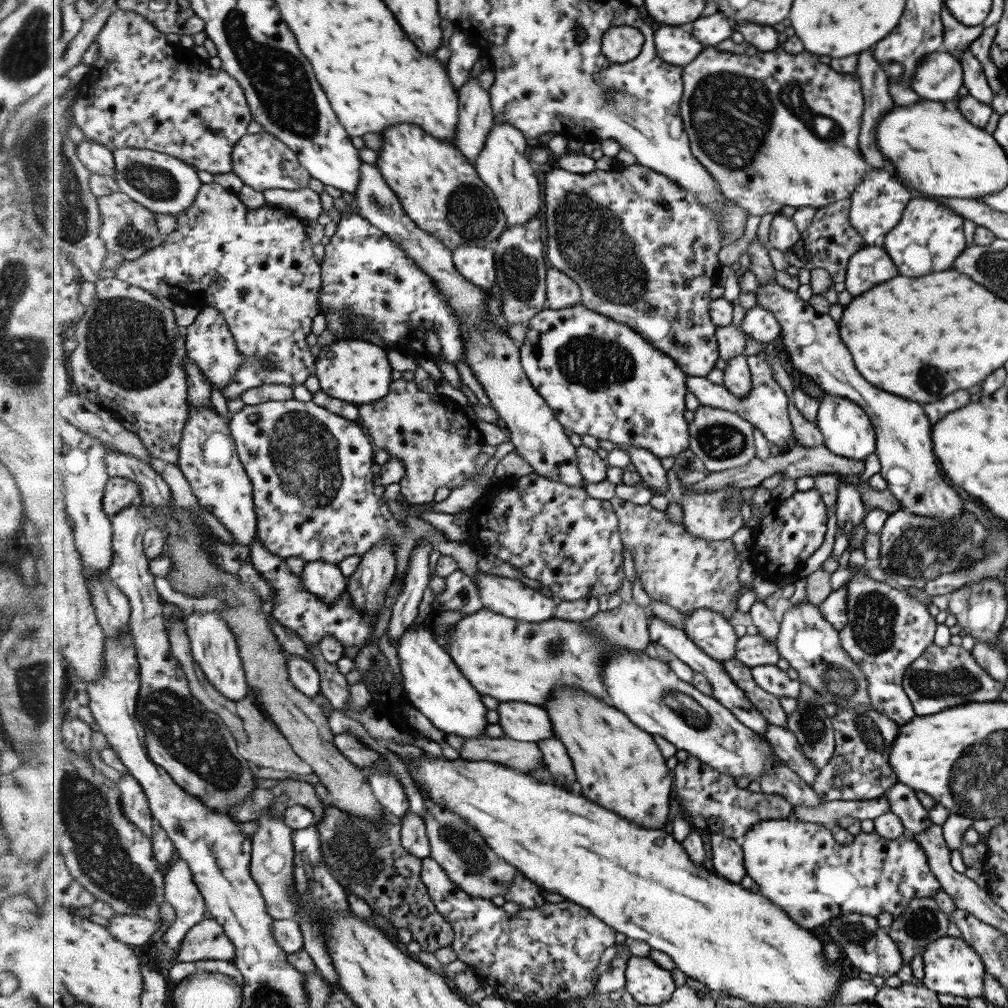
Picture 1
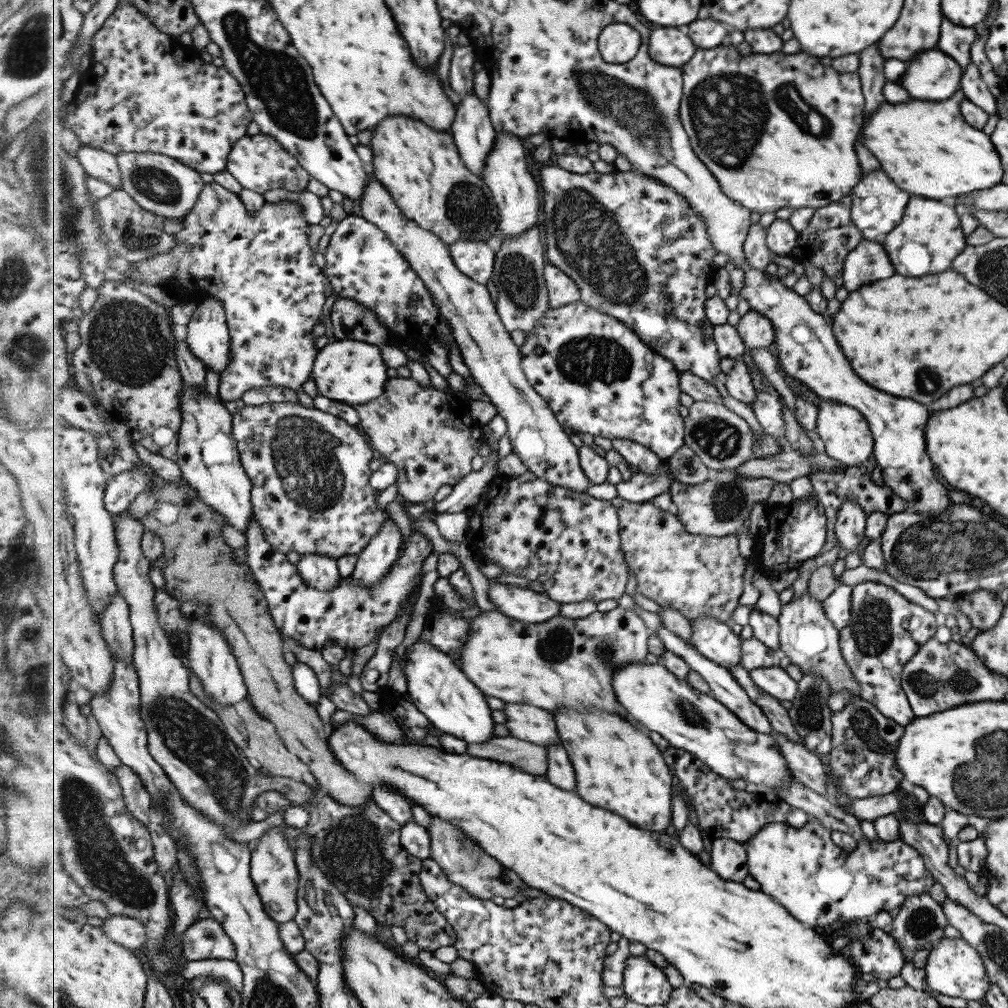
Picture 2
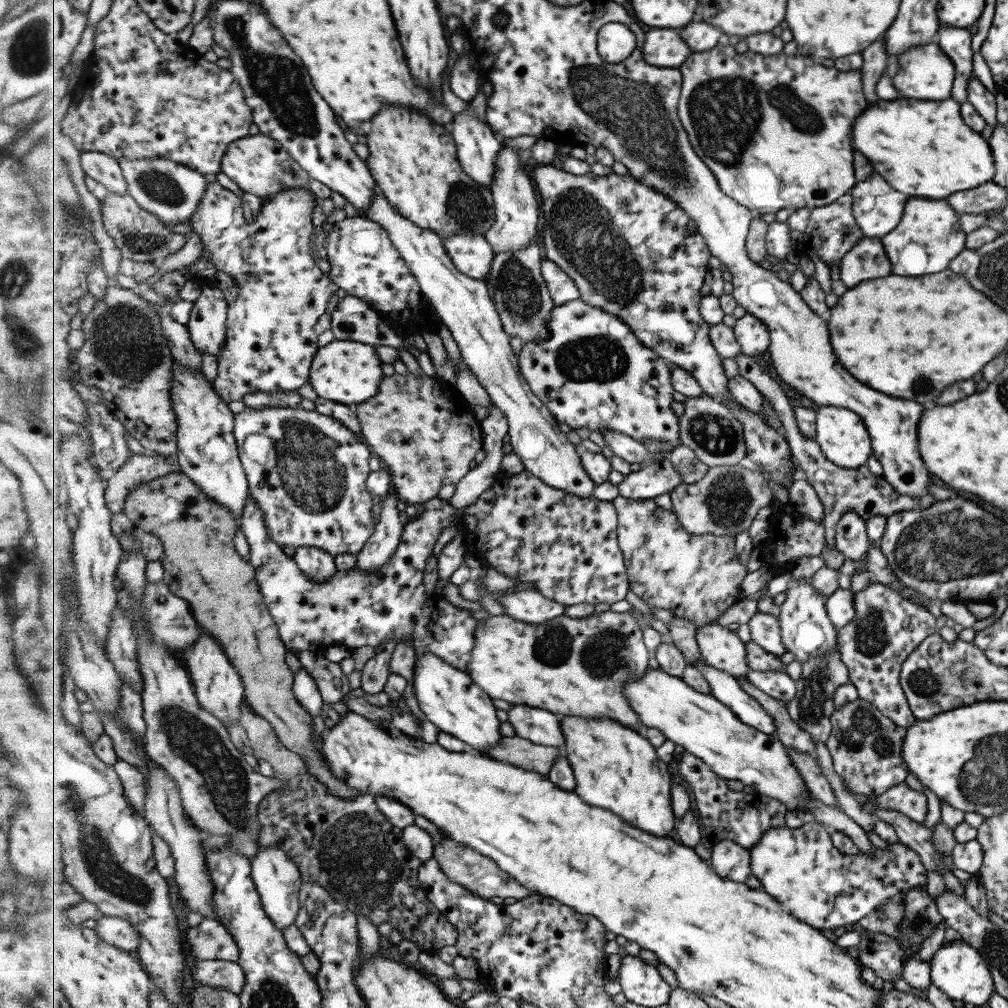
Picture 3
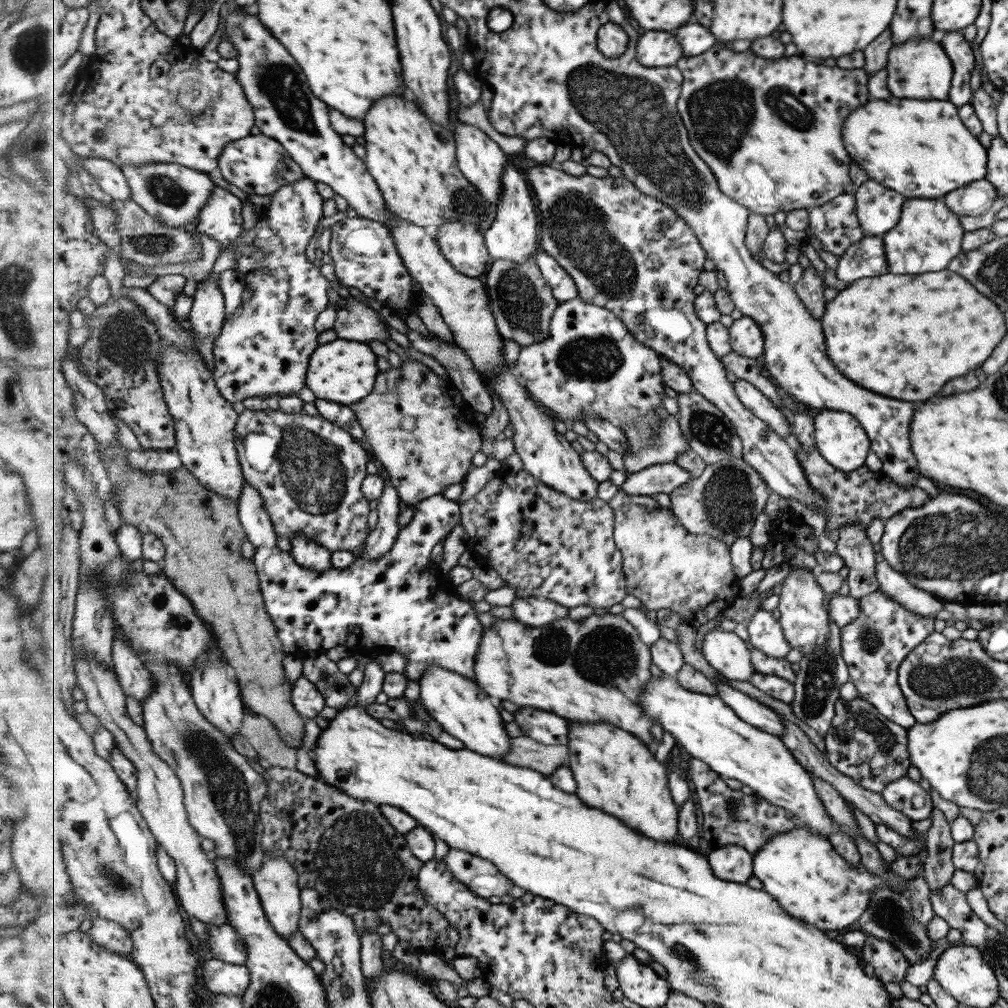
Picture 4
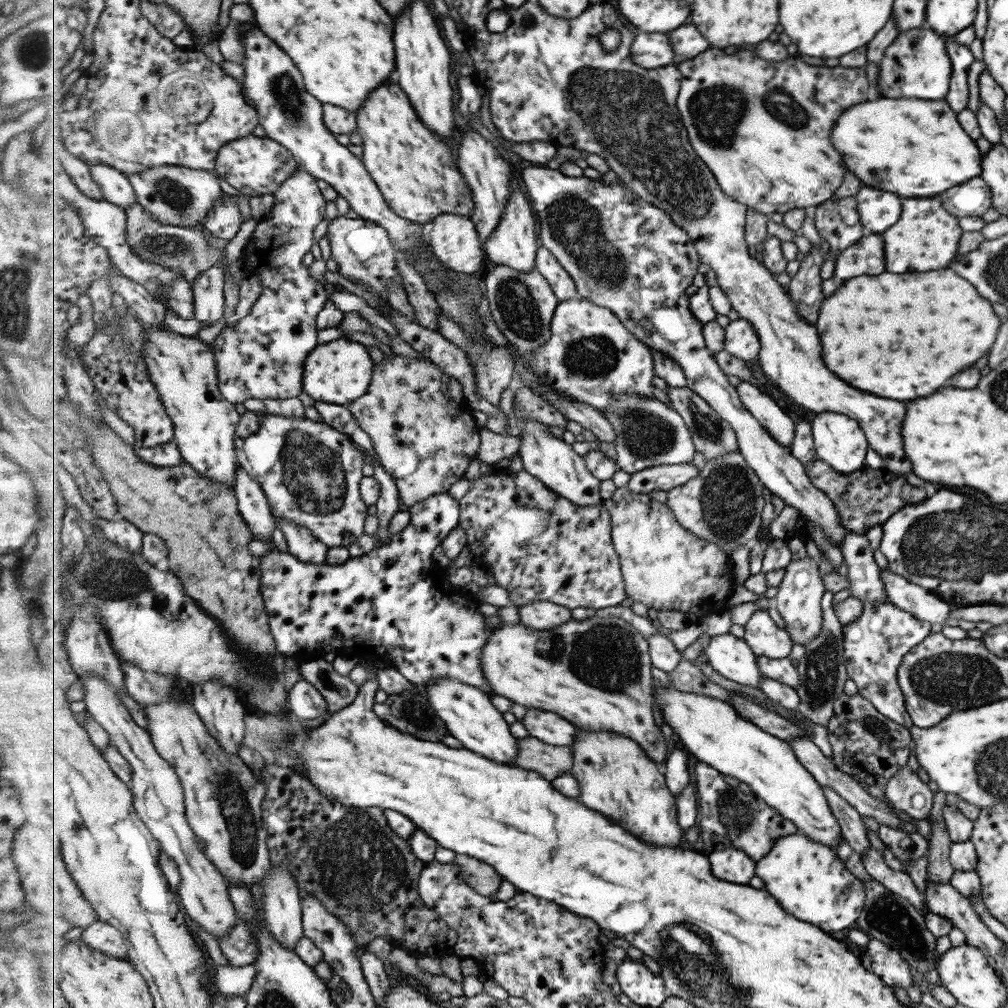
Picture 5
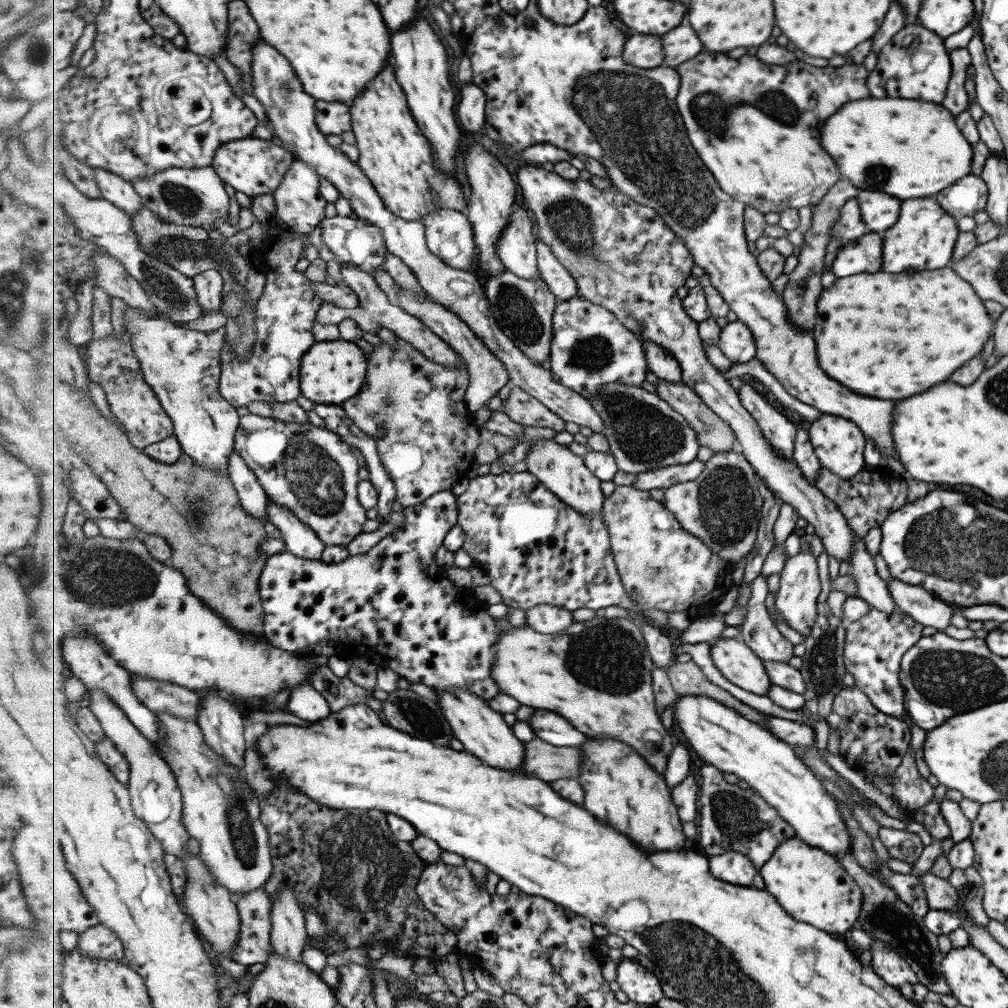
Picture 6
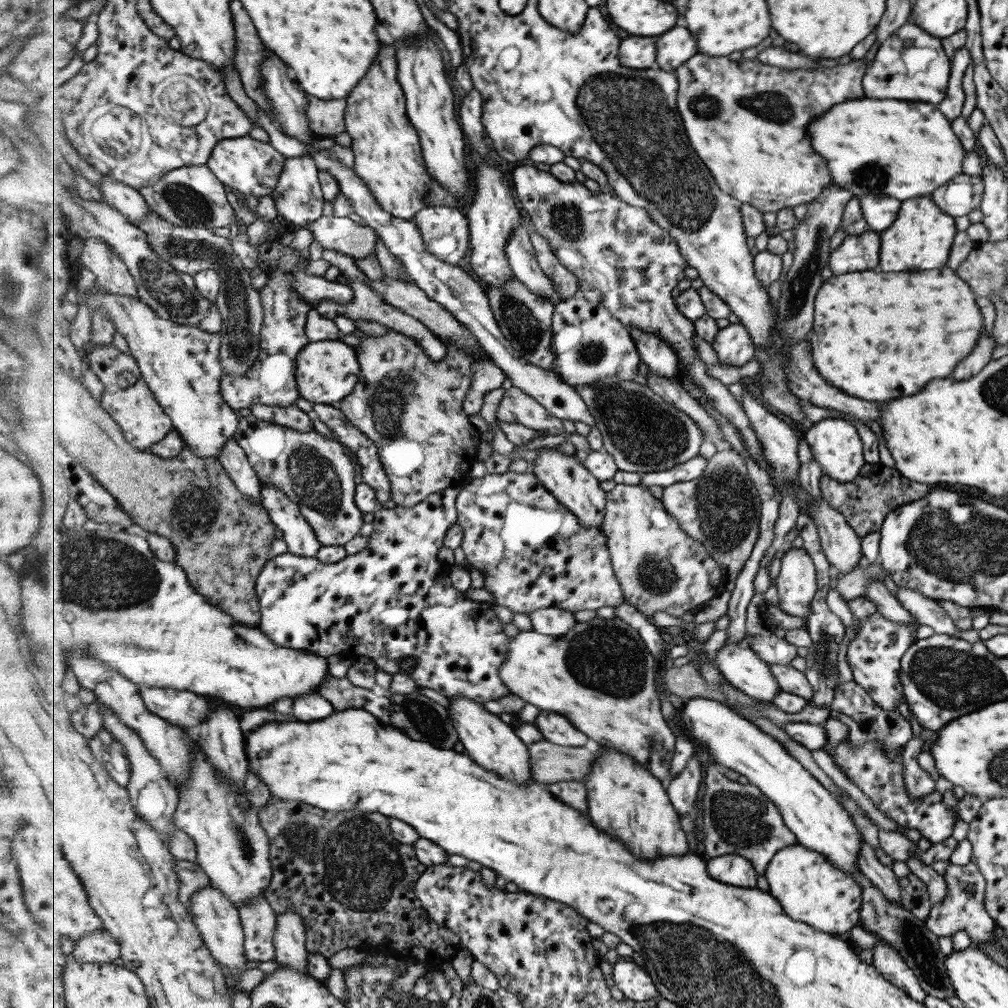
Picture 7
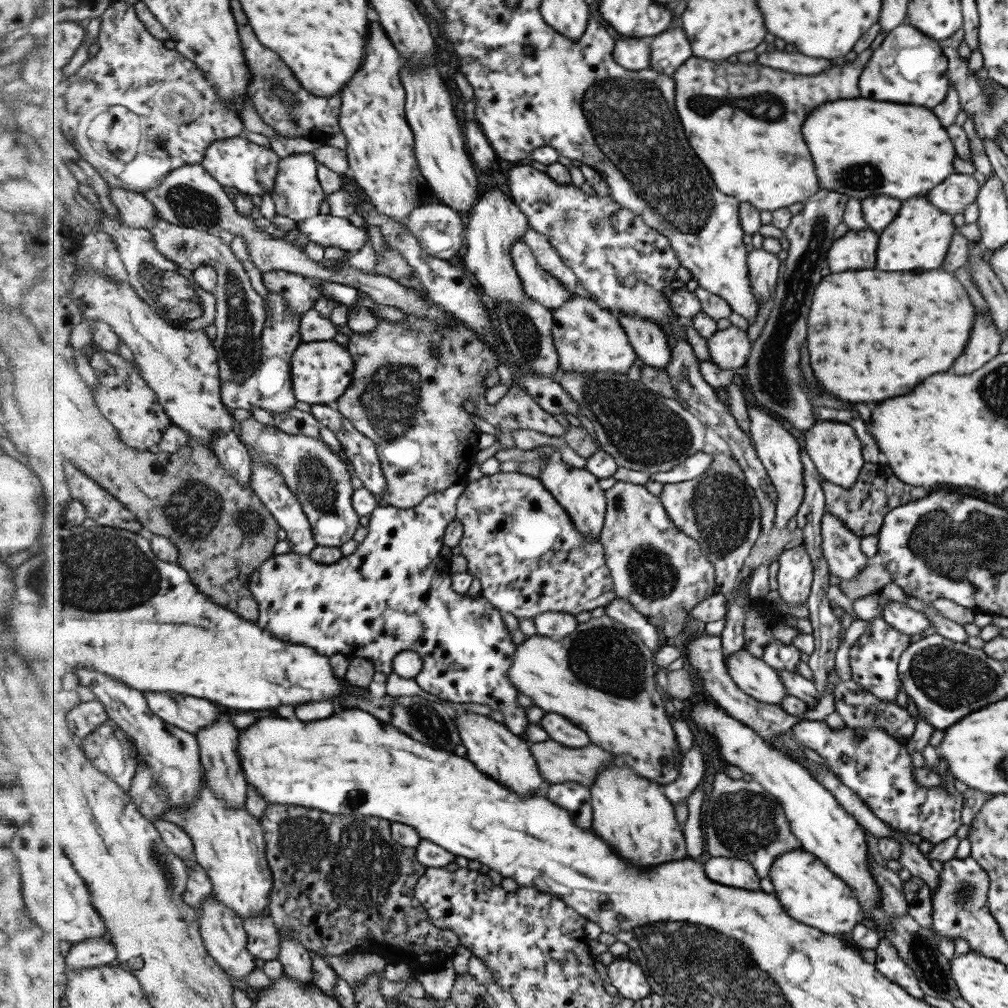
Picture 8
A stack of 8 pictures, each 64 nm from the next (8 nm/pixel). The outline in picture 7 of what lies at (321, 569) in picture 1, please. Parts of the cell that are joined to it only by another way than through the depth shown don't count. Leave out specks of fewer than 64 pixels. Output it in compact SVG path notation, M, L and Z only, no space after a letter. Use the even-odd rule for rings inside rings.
M260 482L262 486L262 505L271 515L274 523L283 532L283 539L287 541L290 556L316 557L322 547L318 541L314 528L308 524L307 519L300 511L300 506L294 503L291 498L284 495L284 492L269 483Z

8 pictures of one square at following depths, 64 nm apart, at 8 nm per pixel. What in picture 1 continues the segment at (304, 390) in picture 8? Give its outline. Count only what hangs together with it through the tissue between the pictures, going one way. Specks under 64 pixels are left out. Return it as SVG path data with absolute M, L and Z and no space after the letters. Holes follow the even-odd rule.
M343 339L325 345L316 358L315 375L321 380L320 390L357 406L382 400L390 394L393 384L393 368L389 364L387 353L381 345L359 339Z

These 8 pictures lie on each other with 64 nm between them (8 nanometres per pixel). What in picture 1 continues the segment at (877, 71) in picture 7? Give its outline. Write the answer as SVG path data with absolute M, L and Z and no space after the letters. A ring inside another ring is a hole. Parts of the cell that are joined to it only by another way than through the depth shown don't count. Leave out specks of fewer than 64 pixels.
M935 51L917 63L908 88L920 99L945 102L957 101L961 85L961 63L951 54Z

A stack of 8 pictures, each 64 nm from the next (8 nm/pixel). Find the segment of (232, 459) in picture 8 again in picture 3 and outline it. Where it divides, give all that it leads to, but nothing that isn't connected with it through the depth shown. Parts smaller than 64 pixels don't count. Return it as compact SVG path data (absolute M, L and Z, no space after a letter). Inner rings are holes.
M252 494L247 499L241 525L251 547L251 554L247 560L255 567L267 607L289 651L294 653L304 650L325 651L335 645L346 647L351 651L361 646L373 646L378 650L388 636L394 636L398 642L412 638L412 645L415 647L418 658L424 654L436 654L451 666L467 673L472 654L474 654L479 621L473 618L471 611L459 608L459 606L453 607L451 602L447 602L433 590L429 594L430 591L425 586L427 560L431 558L437 540L442 536L443 531L462 515L463 512L449 501L435 497L425 503L420 515L408 520L404 526L402 543L397 547L393 558L390 558L390 561L387 561L380 569L368 573L362 568L355 567L351 570L337 571L335 576L324 581L314 581L308 574L305 574L295 559L287 554L278 542L275 542L267 526L266 514ZM437 597L442 600L436 602L433 610L433 599Z

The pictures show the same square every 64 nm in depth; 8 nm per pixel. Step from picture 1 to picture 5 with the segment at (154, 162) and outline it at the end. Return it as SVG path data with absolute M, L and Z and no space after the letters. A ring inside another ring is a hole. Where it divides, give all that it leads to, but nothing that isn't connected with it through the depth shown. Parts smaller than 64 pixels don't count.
M167 165L128 173L127 176L137 193L138 203L155 219L166 225L182 227L203 225L210 210L226 196L219 184L219 177L217 178L211 170Z

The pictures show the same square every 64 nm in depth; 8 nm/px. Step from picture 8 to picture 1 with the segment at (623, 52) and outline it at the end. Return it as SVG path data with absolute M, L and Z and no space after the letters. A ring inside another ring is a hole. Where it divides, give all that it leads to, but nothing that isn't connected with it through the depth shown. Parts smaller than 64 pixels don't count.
M664 25L655 31L655 44L658 55L665 61L677 66L686 67L692 60L695 60L706 46L699 42L693 33L687 33L677 25Z

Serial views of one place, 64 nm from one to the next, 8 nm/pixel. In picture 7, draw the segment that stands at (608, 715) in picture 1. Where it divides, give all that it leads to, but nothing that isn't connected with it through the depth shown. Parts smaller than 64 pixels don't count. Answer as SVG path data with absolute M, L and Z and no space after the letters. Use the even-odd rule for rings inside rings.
M605 748L592 766L592 773L586 778L585 784L588 788L589 814L595 826L617 836L635 856L655 860L662 856L681 856L691 852L682 818L669 798L666 789L668 783L659 780L628 754L616 748Z

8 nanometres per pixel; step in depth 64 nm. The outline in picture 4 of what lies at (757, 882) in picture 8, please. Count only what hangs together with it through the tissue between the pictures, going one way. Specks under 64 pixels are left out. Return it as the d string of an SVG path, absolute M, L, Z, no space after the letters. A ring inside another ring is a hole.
M728 845L707 856L718 878L746 884L753 876L753 854L741 846Z

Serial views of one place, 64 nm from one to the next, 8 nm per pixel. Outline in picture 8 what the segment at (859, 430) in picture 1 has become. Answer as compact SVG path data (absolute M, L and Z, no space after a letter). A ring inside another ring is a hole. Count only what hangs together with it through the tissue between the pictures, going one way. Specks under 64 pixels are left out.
M833 420L815 421L804 434L804 449L811 454L811 463L822 480L831 484L850 488L857 480L865 464L861 454L861 443L854 430L844 422Z

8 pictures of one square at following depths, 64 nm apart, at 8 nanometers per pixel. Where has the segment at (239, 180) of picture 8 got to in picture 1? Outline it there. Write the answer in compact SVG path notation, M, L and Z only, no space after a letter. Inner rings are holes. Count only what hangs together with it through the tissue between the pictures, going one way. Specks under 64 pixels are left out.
M262 130L258 134L247 134L234 150L234 174L247 186L263 192L272 188L299 190L310 185L312 174L300 163L300 157L282 140Z

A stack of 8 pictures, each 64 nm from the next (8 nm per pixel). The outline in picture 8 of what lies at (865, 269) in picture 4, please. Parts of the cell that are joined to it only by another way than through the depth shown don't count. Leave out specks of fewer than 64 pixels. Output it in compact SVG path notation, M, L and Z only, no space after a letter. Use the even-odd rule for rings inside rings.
M848 230L829 245L826 261L829 272L863 270L875 264L877 236L871 230Z

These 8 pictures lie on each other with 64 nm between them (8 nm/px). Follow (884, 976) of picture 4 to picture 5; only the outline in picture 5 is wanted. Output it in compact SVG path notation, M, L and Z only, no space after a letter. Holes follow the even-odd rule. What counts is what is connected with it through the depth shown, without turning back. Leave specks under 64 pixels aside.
M869 939L865 954L872 962L870 969L875 971L885 985L903 990L907 990L908 986L914 986L909 965L887 944L876 939Z

